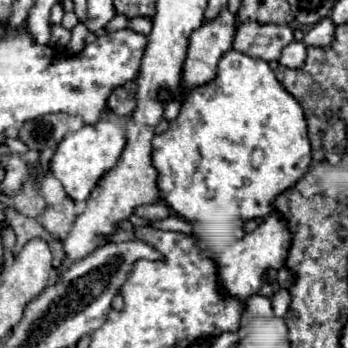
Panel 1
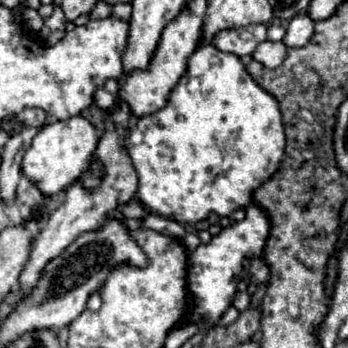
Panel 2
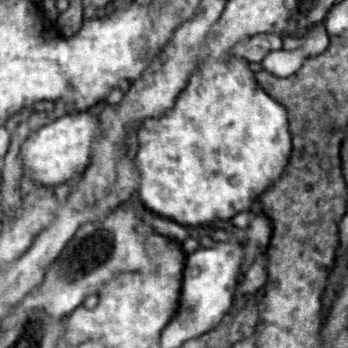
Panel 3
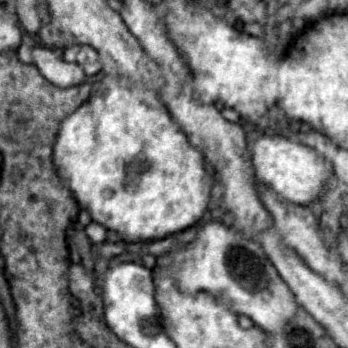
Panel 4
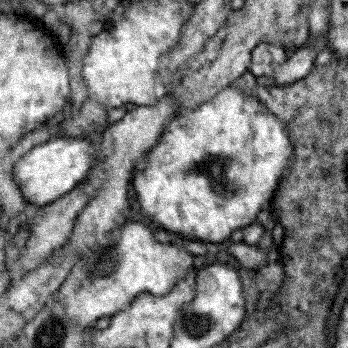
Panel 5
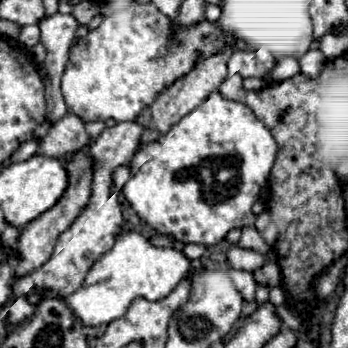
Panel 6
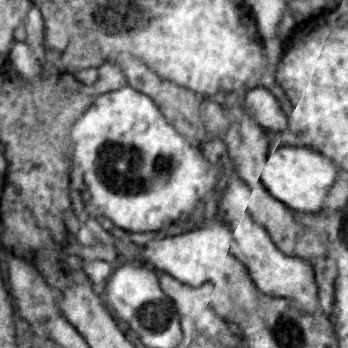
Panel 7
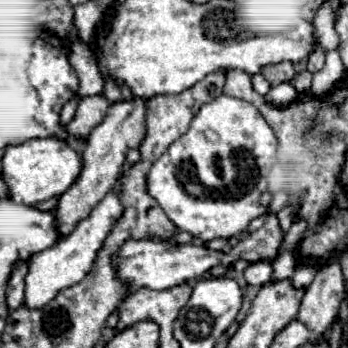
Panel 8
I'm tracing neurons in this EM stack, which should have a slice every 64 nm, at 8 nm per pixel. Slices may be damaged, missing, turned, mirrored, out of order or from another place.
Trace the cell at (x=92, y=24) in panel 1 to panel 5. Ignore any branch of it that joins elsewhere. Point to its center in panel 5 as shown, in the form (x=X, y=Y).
(x=106, y=1)

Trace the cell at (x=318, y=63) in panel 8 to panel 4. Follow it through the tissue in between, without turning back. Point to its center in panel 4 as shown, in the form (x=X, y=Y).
(x=32, y=10)

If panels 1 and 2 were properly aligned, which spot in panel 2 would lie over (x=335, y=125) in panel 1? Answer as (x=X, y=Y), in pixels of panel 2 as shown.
(x=309, y=121)

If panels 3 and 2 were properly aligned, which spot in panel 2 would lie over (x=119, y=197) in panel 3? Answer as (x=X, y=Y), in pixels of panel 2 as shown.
(x=117, y=199)

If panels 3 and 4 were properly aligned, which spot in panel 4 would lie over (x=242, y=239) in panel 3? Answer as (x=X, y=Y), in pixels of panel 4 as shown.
(x=97, y=252)

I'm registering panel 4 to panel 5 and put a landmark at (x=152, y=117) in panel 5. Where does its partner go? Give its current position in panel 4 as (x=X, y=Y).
(x=195, y=117)

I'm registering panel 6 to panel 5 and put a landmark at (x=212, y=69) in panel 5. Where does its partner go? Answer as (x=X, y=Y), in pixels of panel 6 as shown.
(x=188, y=82)

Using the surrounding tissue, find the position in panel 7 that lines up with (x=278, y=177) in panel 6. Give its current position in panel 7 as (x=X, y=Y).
(x=64, y=169)

